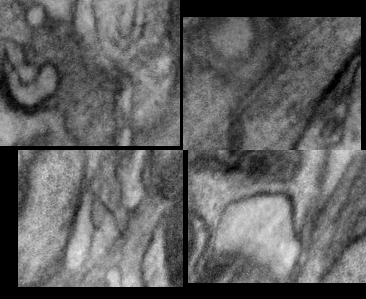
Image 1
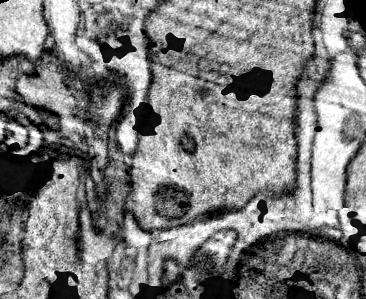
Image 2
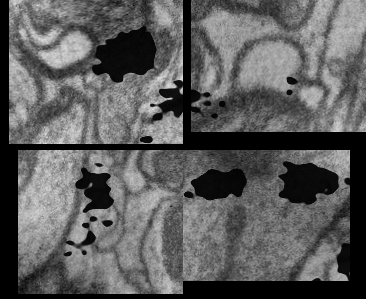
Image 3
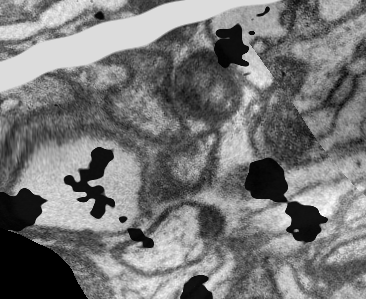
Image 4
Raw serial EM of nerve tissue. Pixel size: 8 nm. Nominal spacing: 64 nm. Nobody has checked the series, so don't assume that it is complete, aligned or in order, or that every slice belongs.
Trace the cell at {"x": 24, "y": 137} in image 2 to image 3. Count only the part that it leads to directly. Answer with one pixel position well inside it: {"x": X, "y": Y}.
{"x": 43, "y": 38}

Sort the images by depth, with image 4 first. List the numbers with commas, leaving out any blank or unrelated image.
4, 1, 3, 2

